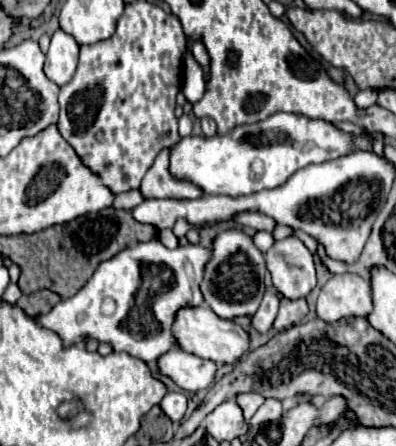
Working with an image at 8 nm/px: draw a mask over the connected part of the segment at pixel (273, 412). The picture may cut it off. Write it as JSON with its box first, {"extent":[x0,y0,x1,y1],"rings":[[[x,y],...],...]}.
{"extent":[250,398,282,426],"rings":[[[268,398],[262,408],[258,408],[258,412],[254,414],[254,418],[250,420],[252,426],[260,426],[260,424],[268,424],[268,422],[278,422],[282,418],[282,406],[276,398]]]}

